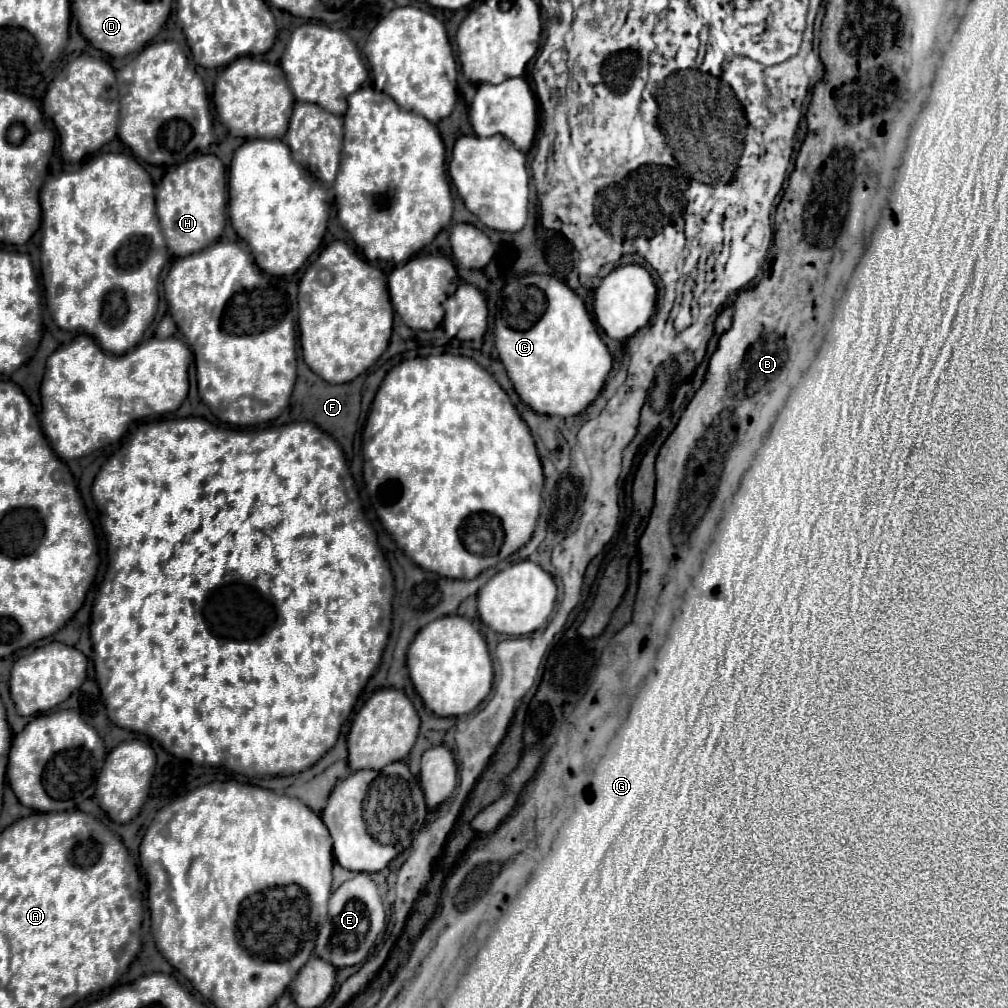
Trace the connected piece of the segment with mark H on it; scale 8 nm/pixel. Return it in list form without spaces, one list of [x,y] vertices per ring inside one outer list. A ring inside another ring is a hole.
[[[213,154],[194,155],[166,173],[156,191],[156,213],[172,255],[184,257],[220,239],[226,225],[226,169]]]

